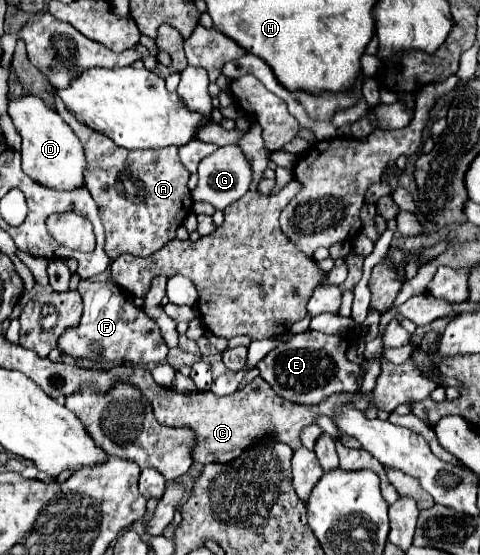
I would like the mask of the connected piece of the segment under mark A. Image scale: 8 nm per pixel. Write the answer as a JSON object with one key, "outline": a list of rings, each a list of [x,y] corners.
{"outline":[[[51,89],[57,113],[73,129],[85,149],[85,187],[99,205],[101,223],[105,227],[105,253],[109,259],[117,259],[123,253],[149,257],[165,243],[175,239],[177,227],[193,211],[193,199],[187,189],[189,171],[177,157],[177,147],[149,149],[149,151],[125,151],[117,147],[109,137],[81,125],[75,115],[57,99],[57,91]]]}

